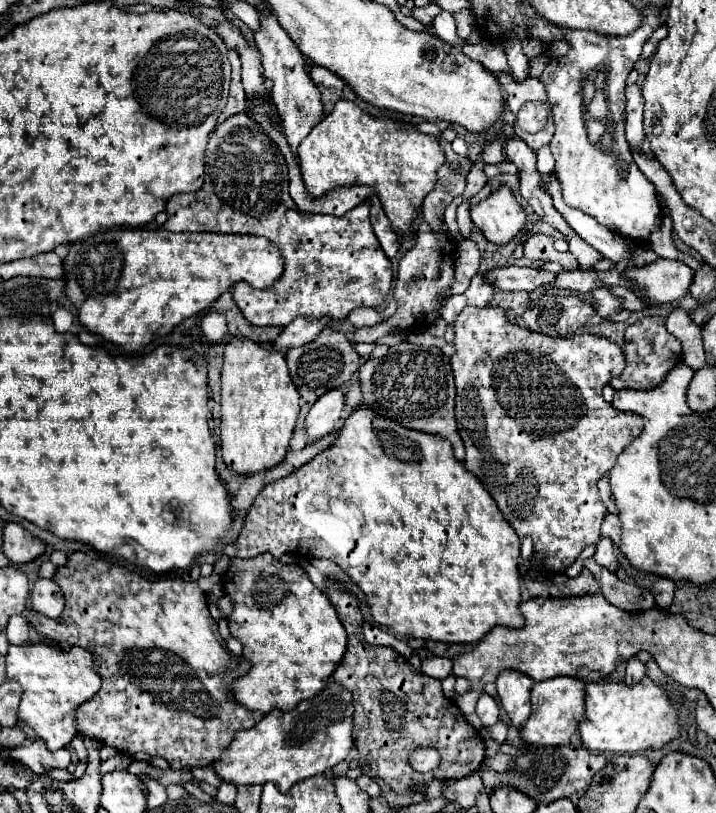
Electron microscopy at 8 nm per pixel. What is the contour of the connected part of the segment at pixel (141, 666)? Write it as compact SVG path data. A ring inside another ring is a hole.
M81 551L71 553L67 563L57 567L53 581L65 597L61 617L51 619L41 613L29 613L27 621L61 649L79 645L95 655L101 689L77 709L77 731L83 737L115 747L125 755L135 755L137 751L159 755L169 761L171 769L191 769L211 765L229 747L239 729L251 729L255 725L251 711L243 709L233 695L227 695L227 689L247 671L247 665L237 663L239 659L231 657L223 647L217 621L207 607L207 595L195 581L145 581L135 571L102 558L89 557Z

